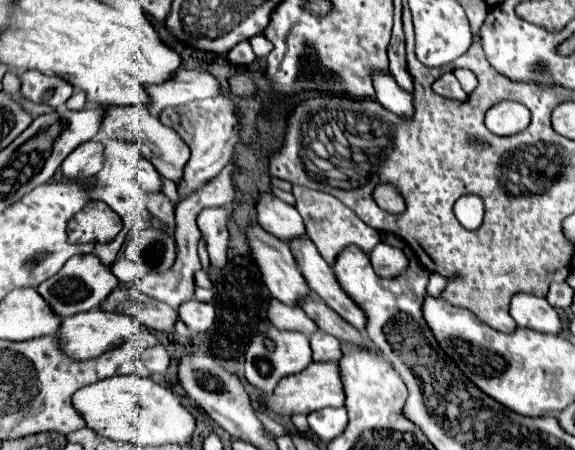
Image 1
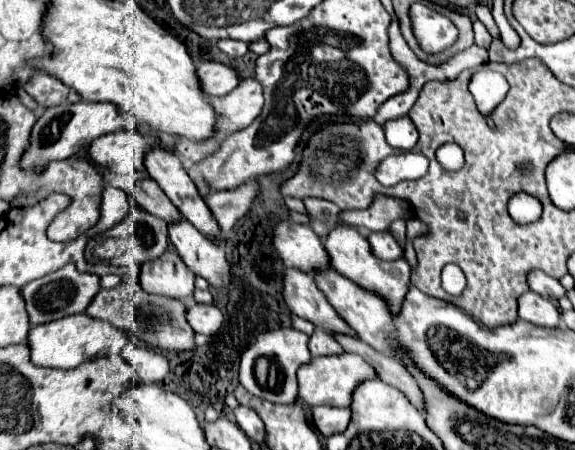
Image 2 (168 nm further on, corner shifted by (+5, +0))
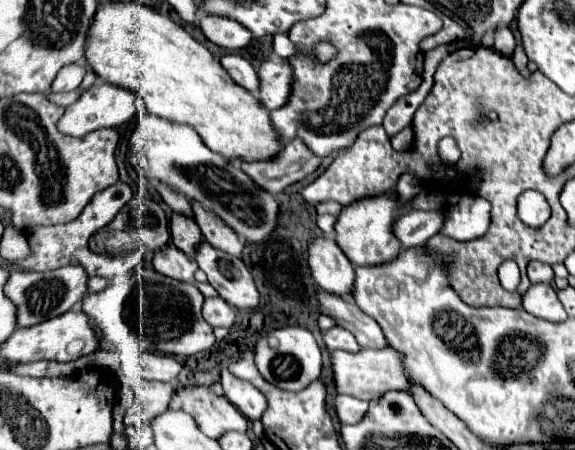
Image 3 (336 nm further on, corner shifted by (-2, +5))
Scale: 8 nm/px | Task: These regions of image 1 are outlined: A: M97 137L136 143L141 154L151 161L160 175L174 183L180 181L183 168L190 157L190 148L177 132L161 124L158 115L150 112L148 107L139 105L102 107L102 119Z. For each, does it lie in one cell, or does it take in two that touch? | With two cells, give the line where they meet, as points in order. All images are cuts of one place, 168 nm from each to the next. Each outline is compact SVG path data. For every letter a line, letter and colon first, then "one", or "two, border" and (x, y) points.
A: one

